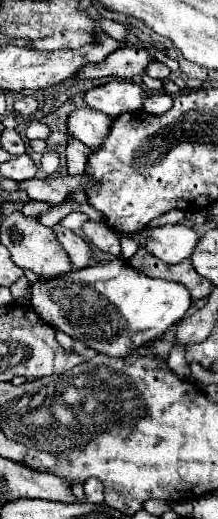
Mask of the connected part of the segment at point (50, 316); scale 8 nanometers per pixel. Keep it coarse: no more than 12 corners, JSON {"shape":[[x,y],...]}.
{"shape":[[123,259],[37,277],[47,325],[125,357],[179,323],[181,283]]}

